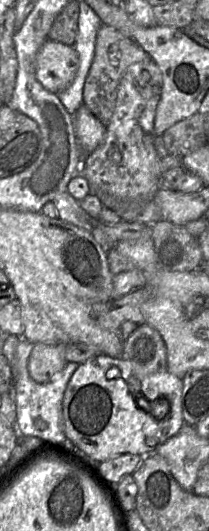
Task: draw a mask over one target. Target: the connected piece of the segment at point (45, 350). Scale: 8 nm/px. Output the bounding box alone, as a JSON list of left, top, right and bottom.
[27,344,67,383]

